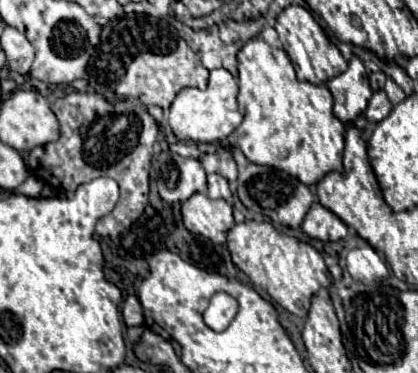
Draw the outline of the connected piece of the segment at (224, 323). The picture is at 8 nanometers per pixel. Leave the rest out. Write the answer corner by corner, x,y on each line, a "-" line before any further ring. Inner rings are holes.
218,292
218,294
212,296
210,306
204,312
204,322
212,330
220,332
220,330
225,330
229,326
237,311
238,302
232,296
228,296
226,292

